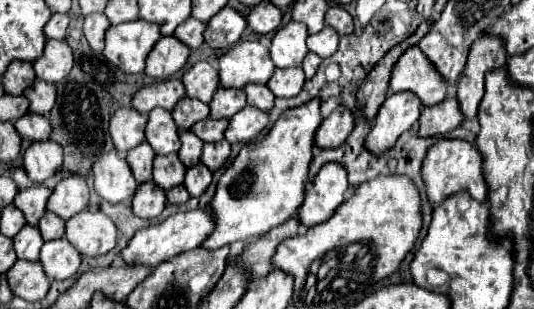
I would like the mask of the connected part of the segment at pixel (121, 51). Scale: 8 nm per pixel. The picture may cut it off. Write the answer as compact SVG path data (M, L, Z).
M133 20L125 24L111 26L105 34L105 58L127 74L137 74L145 70L145 58L161 38L159 26Z

